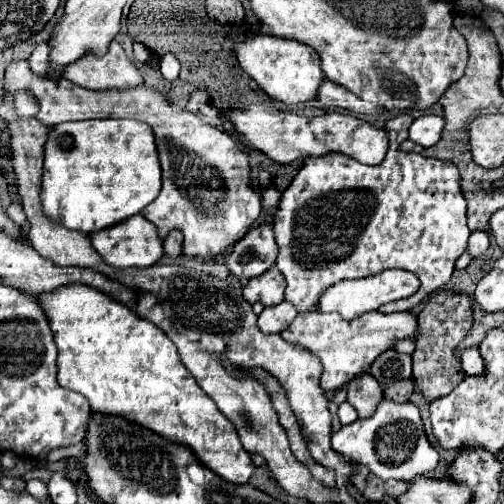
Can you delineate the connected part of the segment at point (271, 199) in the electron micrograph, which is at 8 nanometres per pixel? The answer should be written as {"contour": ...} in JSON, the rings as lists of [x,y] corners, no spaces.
{"contour":[[[274,185],[262,189],[262,201],[264,201],[264,209],[266,209],[266,211],[272,211],[272,209],[278,205],[278,201],[280,201],[278,189],[276,189]]]}

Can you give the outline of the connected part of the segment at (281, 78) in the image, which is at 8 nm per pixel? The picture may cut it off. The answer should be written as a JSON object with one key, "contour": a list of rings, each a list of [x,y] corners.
{"contour":[[[256,33],[256,35],[246,35],[240,41],[234,41],[232,49],[238,57],[240,67],[260,85],[260,89],[268,97],[282,101],[286,105],[298,105],[298,103],[314,99],[324,79],[318,53],[312,47],[298,43],[294,39],[282,39],[276,35]]]}

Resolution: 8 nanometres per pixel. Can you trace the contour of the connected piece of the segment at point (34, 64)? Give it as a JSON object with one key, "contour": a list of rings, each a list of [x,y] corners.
{"contour":[[[40,43],[28,57],[28,63],[36,75],[48,75],[50,73],[50,45]]]}

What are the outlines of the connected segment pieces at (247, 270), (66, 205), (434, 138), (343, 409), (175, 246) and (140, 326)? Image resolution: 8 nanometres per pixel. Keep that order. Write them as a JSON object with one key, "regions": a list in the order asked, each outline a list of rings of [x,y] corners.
{"regions":[[[[272,223],[252,227],[228,255],[228,269],[236,277],[258,277],[274,265],[278,247],[274,241]]],[[[94,119],[54,125],[44,143],[44,173],[40,185],[44,215],[66,229],[94,233],[140,213],[162,189],[160,161],[152,137],[154,131],[146,123],[134,119]]],[[[422,115],[410,127],[410,141],[422,147],[432,147],[438,143],[444,125],[444,117],[440,115]]],[[[346,401],[338,407],[338,417],[340,417],[340,423],[342,423],[342,425],[348,425],[348,423],[352,423],[354,419],[358,419],[354,407],[352,407],[350,403],[346,403]]],[[[170,231],[168,237],[164,239],[164,251],[170,257],[180,257],[182,255],[182,233],[180,231]]],[[[66,285],[52,295],[38,297],[38,303],[44,307],[46,317],[50,319],[54,339],[58,345],[58,383],[70,391],[82,393],[94,413],[118,415],[146,427],[160,437],[188,445],[198,461],[208,467],[212,473],[218,473],[224,481],[234,485],[246,485],[254,475],[252,453],[246,453],[240,445],[238,433],[232,423],[218,411],[216,403],[198,387],[196,379],[180,361],[180,355],[168,335],[148,319],[140,319],[126,305],[116,303],[108,295],[94,291],[86,285]]]]}

